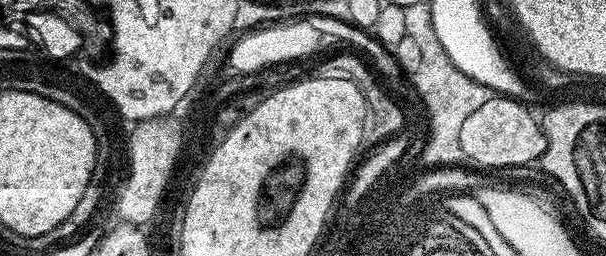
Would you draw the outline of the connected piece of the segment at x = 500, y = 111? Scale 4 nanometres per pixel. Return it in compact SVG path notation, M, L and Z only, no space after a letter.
M495 95L492 99L483 99L480 110L472 110L464 126L460 126L461 155L491 170L541 161L546 149L546 135L542 132L539 117L534 117L529 112L531 109L520 100L503 95Z

